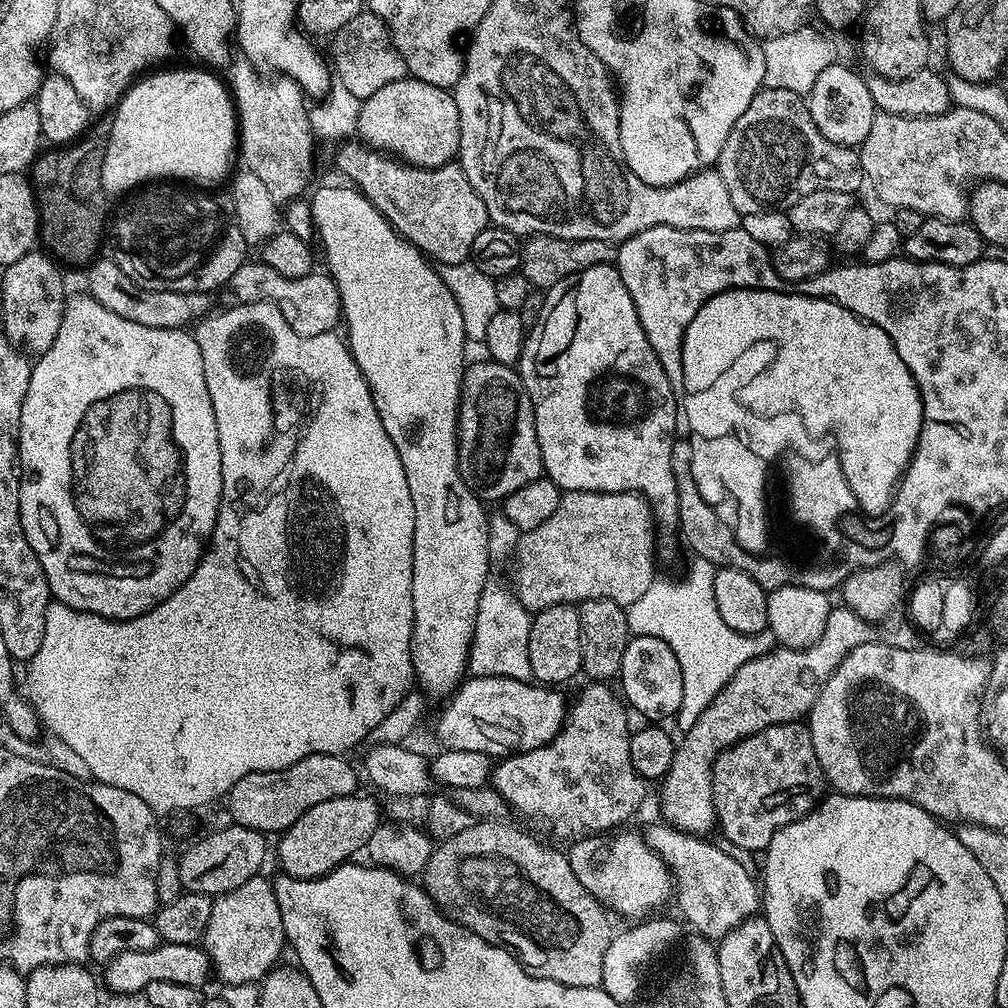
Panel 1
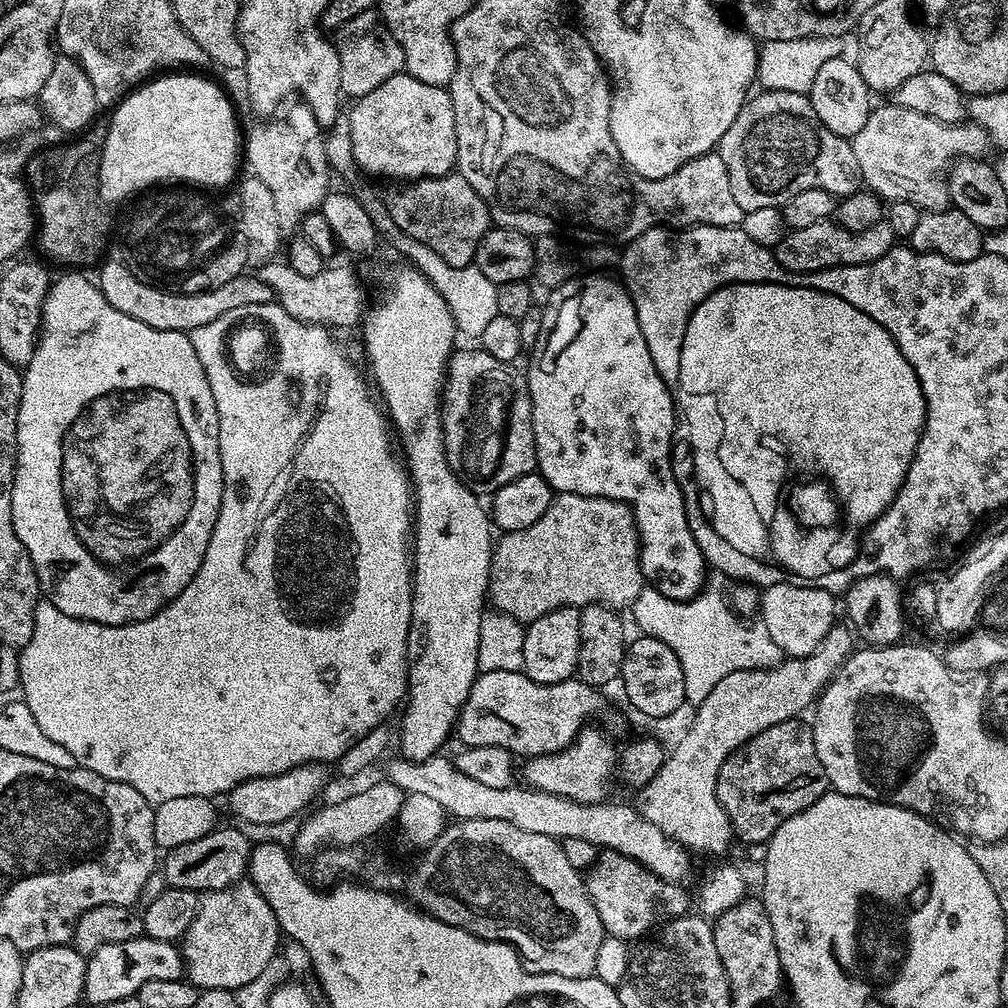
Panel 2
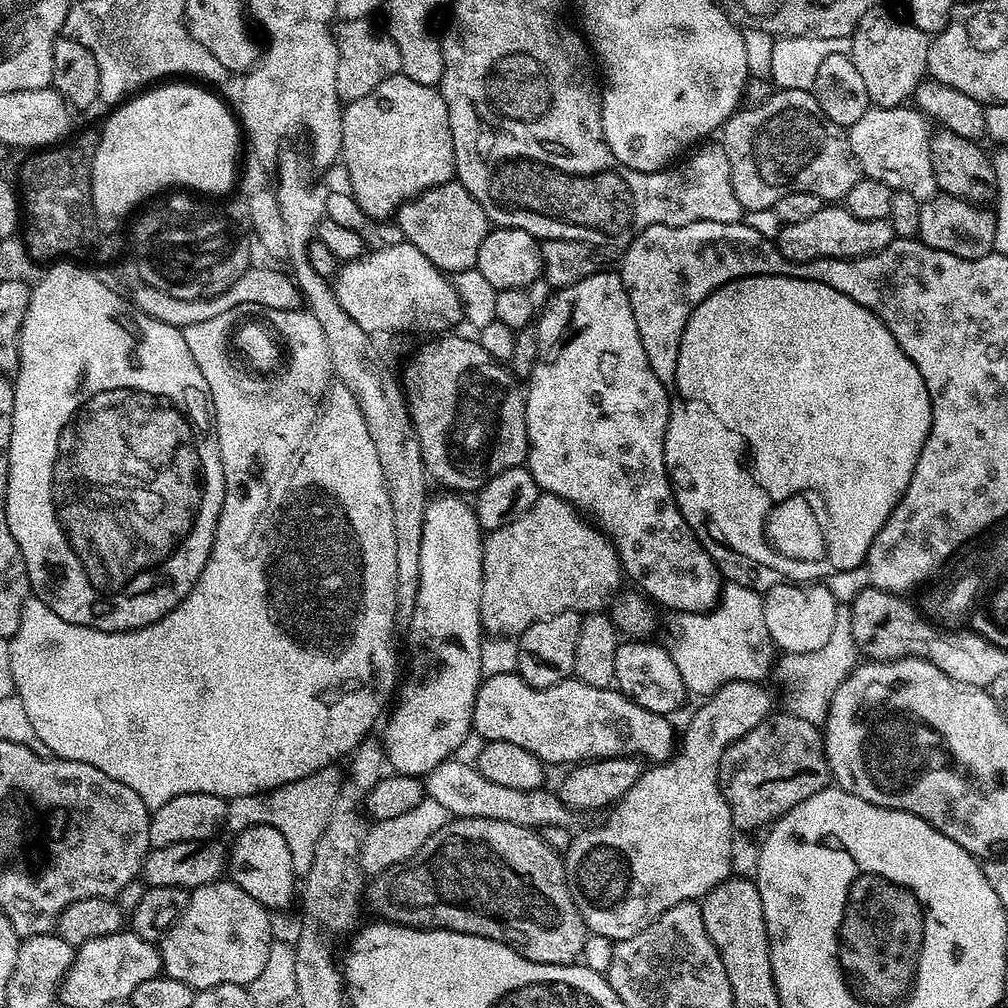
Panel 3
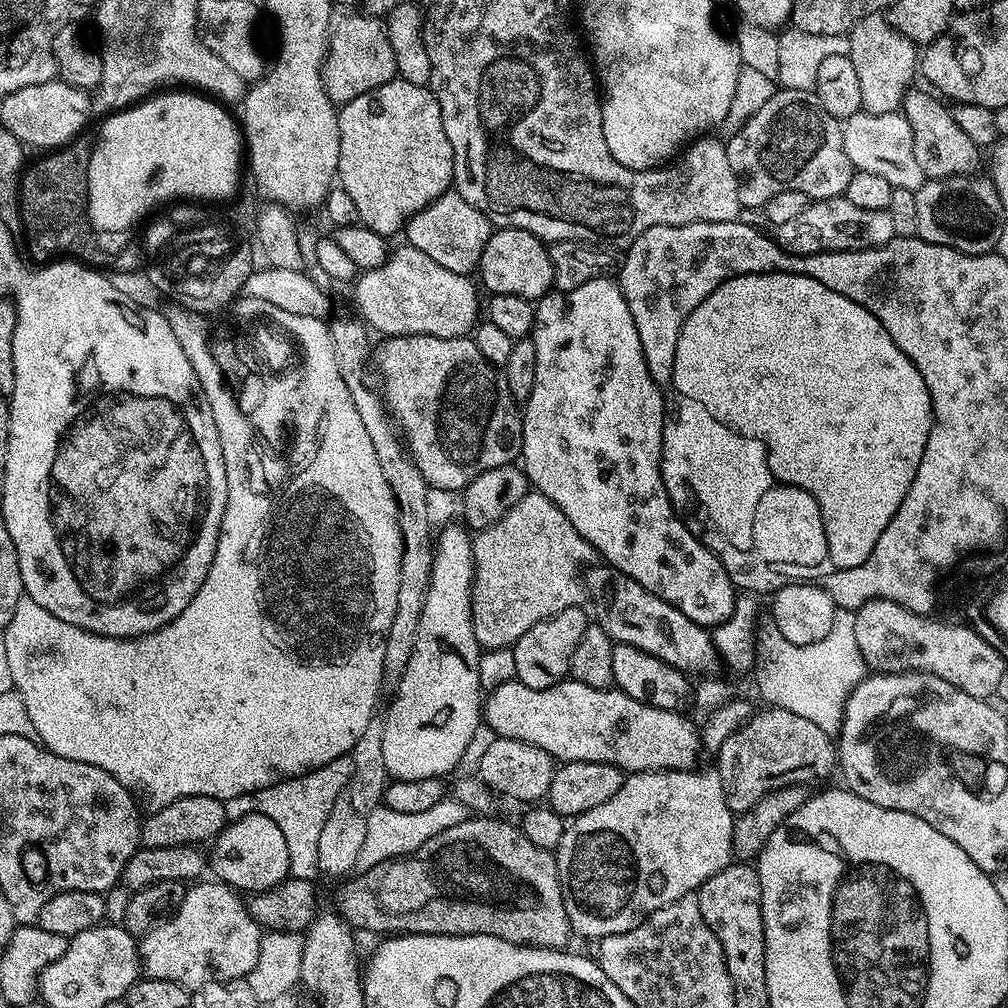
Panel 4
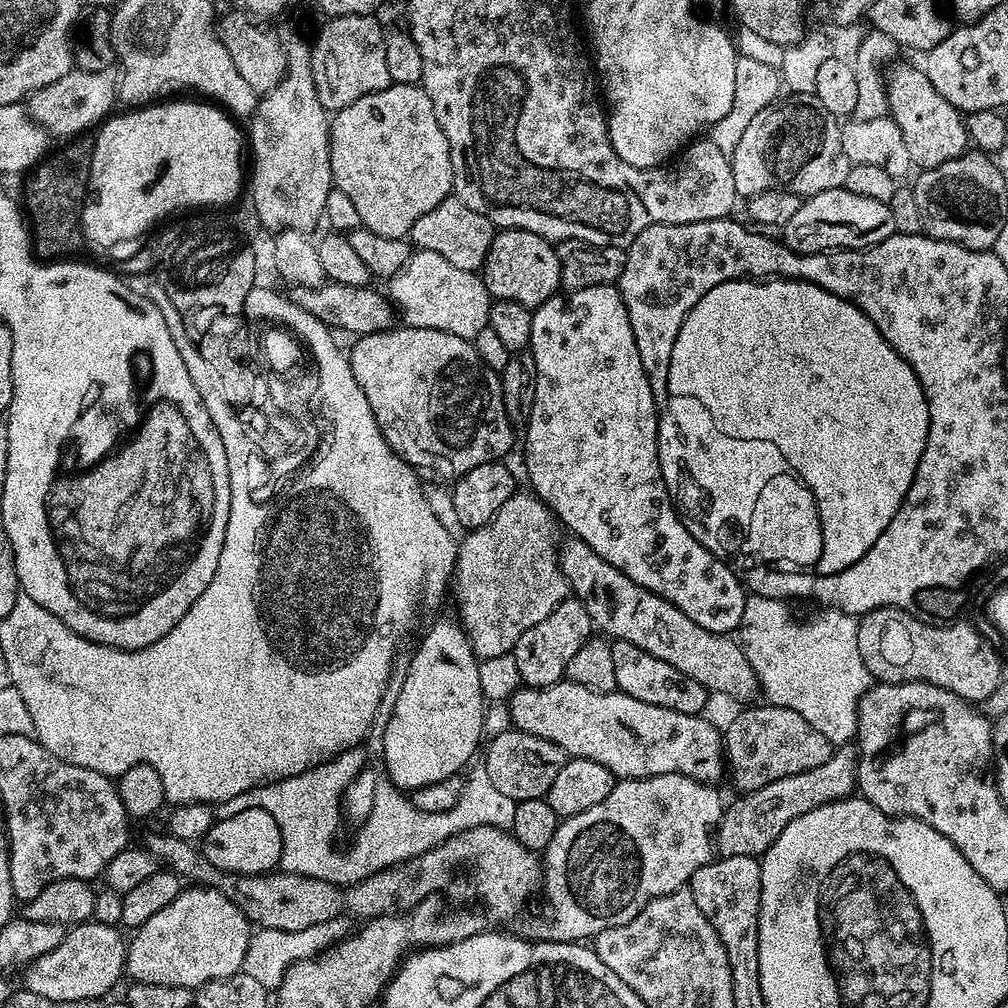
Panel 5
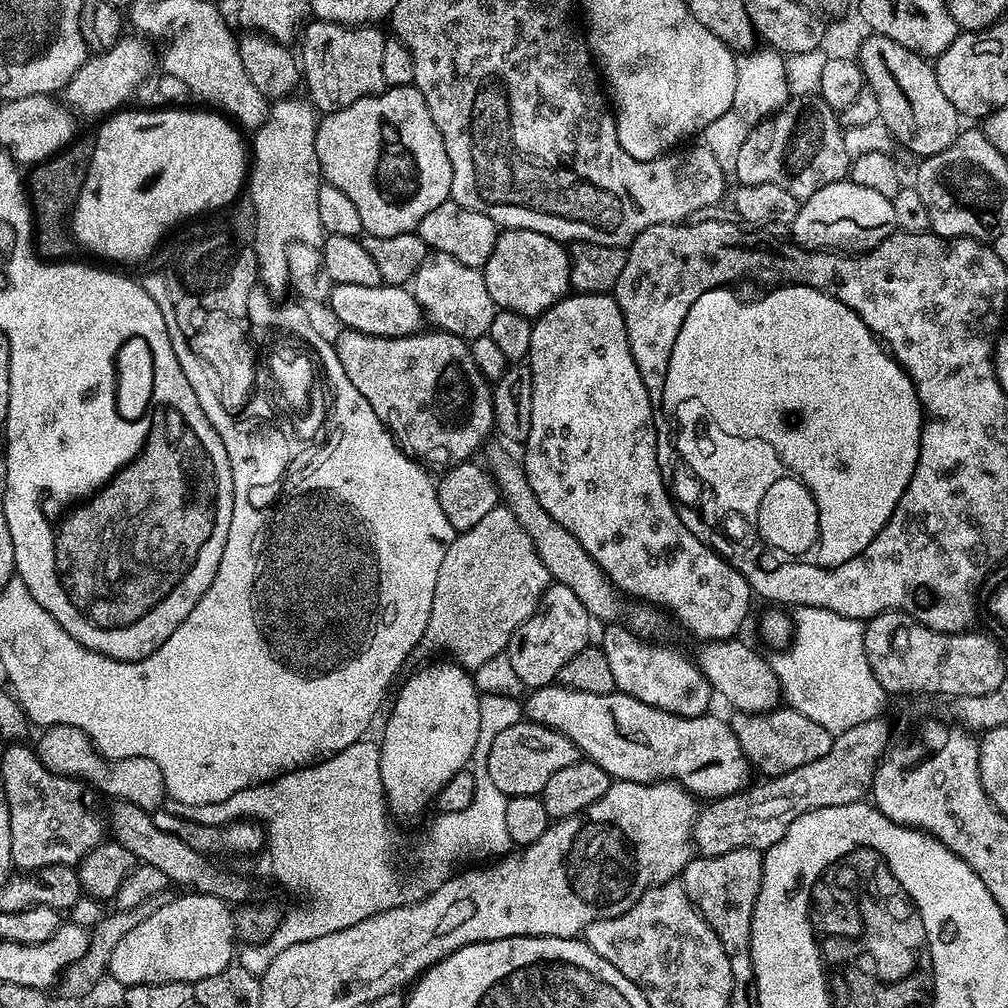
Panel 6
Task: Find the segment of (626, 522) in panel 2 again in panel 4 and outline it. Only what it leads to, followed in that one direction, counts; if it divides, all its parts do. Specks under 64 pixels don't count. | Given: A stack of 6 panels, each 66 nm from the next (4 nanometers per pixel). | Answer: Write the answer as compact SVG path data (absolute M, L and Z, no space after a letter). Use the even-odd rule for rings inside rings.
M535 490L528 491L522 498L522 502L518 502L518 506L511 508L501 520L494 522L494 526L479 529L475 533L472 542L472 561L474 562L474 578L472 579L472 625L474 626L474 638L480 643L481 649L511 649L512 645L518 642L518 638L522 638L522 634L526 634L526 630L530 630L530 626L538 626L538 622L542 622L546 618L550 618L567 608L581 607L586 600L586 584L582 579L582 569L593 563L592 556L594 557L592 545L586 542L586 538L582 538L582 534L578 534L578 530L574 530L574 526L570 526L570 518L566 518L566 514L562 514L560 507L554 502L550 502L550 498L546 498L546 494Z

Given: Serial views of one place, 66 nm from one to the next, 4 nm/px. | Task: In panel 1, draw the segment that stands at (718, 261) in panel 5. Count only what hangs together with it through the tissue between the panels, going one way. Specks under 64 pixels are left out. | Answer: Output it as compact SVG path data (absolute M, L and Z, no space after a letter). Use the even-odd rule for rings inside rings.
M654 226L619 245L614 261L616 269L630 294L630 302L634 302L634 310L638 310L646 342L654 346L654 354L658 354L658 362L662 362L662 370L666 370L673 389L680 389L679 343L684 324L705 296L734 282L730 278L734 266L726 264L738 256L746 256L748 250L754 250L754 238L742 226L721 232Z

